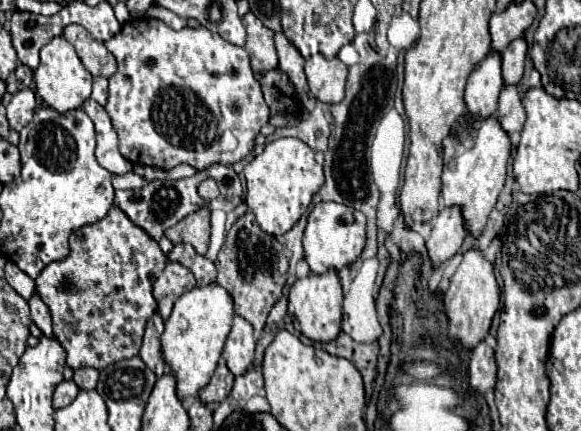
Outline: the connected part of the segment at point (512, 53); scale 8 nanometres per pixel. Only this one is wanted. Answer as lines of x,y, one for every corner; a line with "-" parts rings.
520,37
508,45
502,53
502,79
504,85
518,85
524,73
524,59
526,59
526,41

